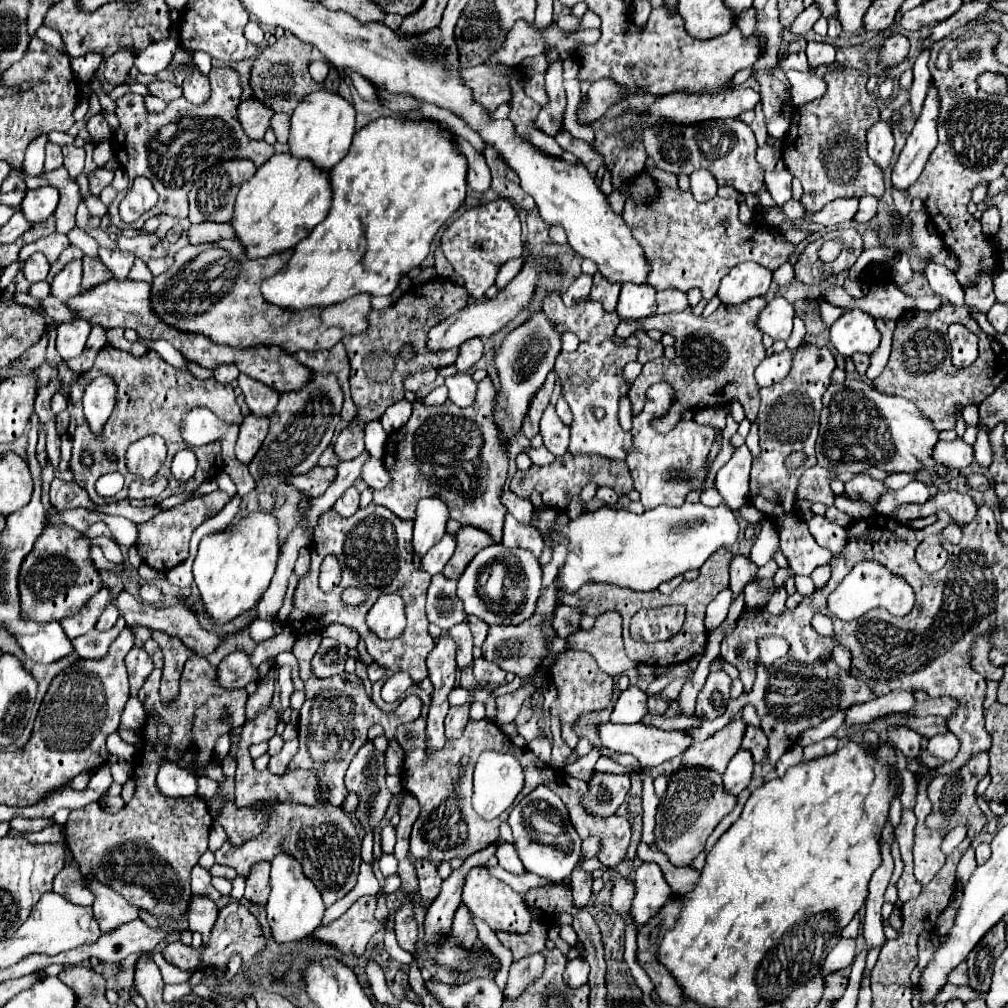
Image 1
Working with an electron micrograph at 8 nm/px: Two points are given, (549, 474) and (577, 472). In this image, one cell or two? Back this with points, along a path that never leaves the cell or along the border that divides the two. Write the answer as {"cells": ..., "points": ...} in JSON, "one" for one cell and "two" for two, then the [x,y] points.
{"cells":"one","points":[[577,478]]}

